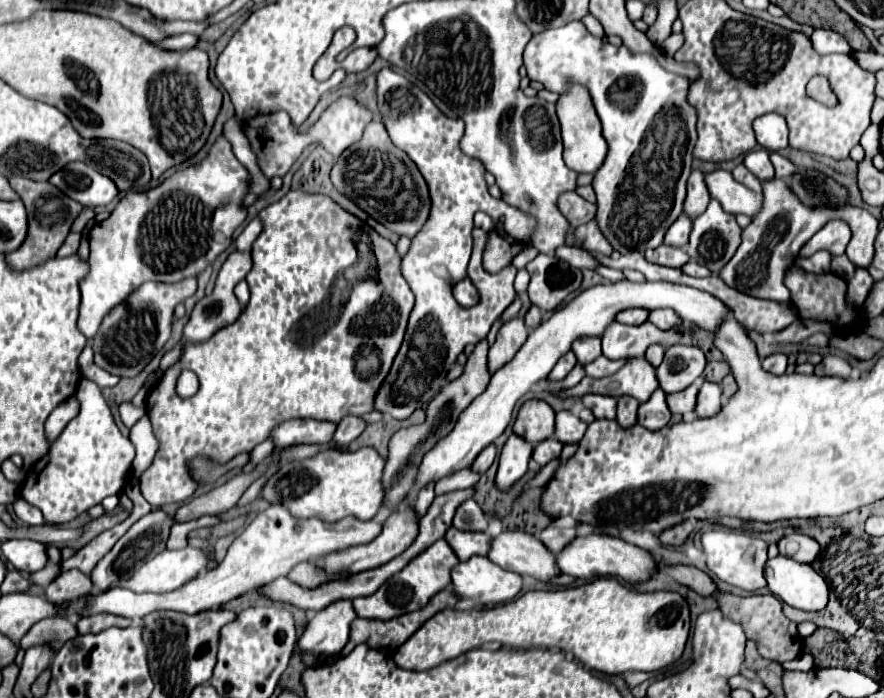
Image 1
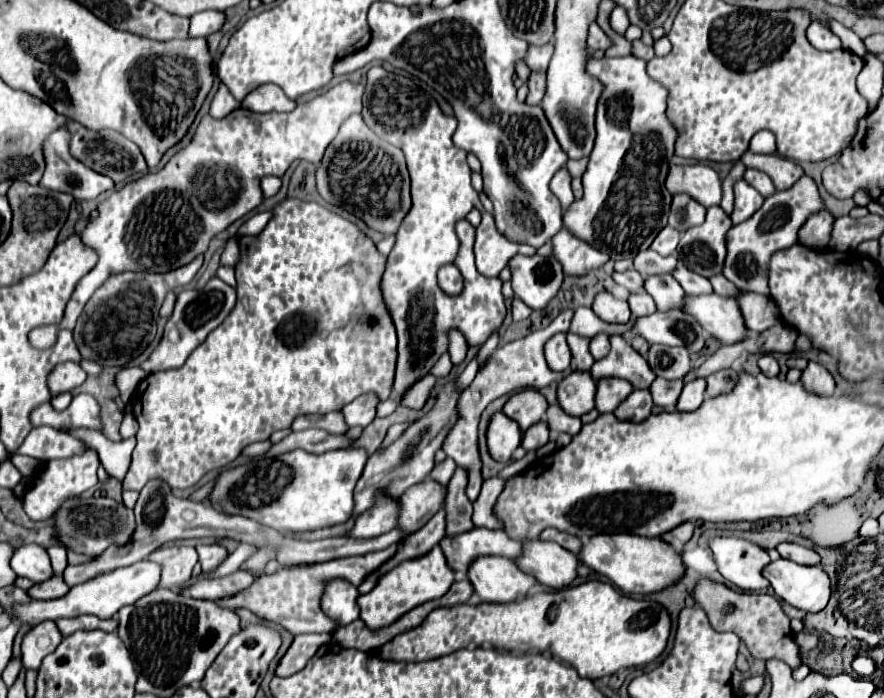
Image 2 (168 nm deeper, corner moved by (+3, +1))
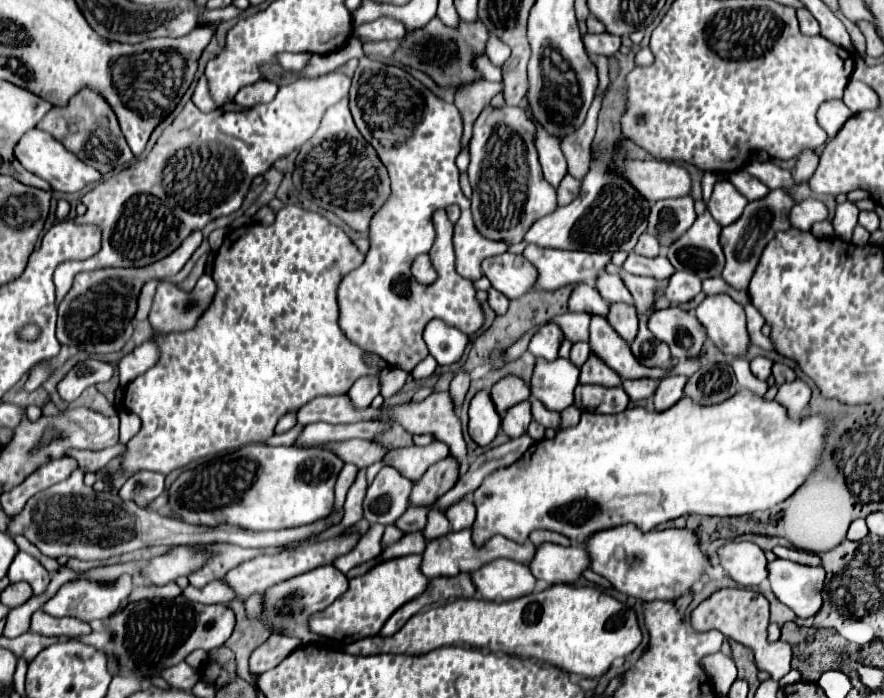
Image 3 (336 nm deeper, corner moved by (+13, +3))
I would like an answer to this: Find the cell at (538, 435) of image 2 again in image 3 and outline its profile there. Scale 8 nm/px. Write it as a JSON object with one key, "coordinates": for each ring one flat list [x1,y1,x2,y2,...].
{"coordinates":[[522,402,516,404,514,408,510,408,506,412,506,416,502,418,502,430,506,432,508,438,518,438,522,434,528,432,528,426,532,422,532,414,530,414,530,402]]}

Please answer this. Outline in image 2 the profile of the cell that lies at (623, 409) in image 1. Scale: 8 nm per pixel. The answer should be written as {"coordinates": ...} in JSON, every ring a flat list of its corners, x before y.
{"coordinates":[[600,378,596,380,596,410,614,412,616,406,632,392,632,384,622,378]]}

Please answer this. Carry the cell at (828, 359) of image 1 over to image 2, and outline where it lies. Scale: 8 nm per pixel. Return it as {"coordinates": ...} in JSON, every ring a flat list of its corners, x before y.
{"coordinates":[[810,362,808,364,808,368,802,372,800,382,804,382,802,386,808,392,818,394,818,396,832,396,834,388,836,388,832,374,824,366,820,366,818,362]]}

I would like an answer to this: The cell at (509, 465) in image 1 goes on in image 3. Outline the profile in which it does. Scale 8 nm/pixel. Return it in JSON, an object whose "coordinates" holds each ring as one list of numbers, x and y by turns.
{"coordinates":[[478,392,472,398,468,416,470,416,470,422,468,422,470,438,478,446,490,446,494,442,496,434,500,432,502,418,498,416,488,392]]}

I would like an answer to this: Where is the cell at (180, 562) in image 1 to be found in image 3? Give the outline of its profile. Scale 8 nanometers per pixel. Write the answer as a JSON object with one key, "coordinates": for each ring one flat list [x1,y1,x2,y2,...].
{"coordinates":[[120,576,118,580,112,580,112,582,98,582,98,580,88,580,88,578,80,578,80,580,72,580,72,582,66,582,58,592,56,596,52,596,44,606,42,610,50,616,72,616,72,618,78,618,78,620,86,620,90,624,96,624,104,618,108,618,110,614,114,614,122,602,130,596,132,592,132,576]]}

